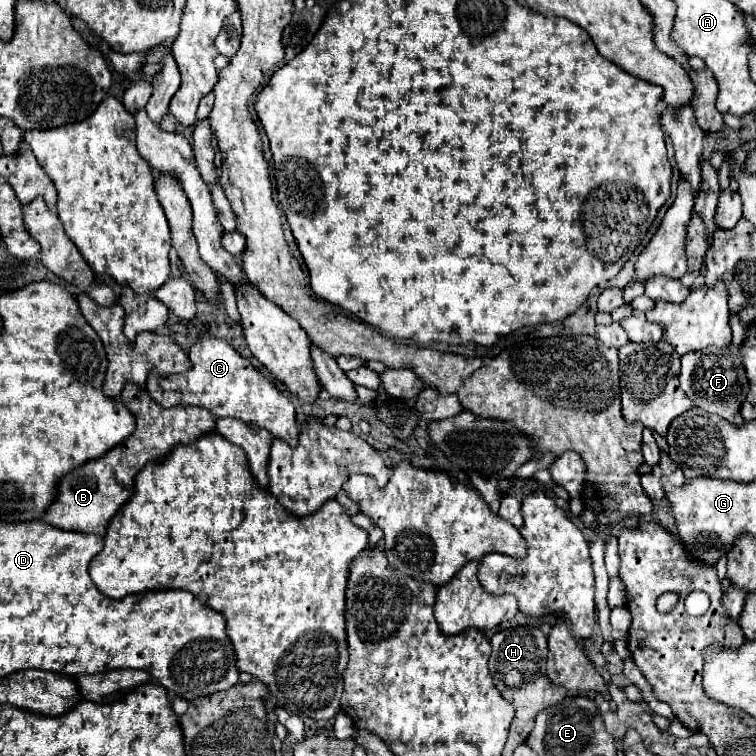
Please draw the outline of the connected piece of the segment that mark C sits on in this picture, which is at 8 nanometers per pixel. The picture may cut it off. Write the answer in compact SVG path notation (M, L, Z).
M204 337L190 347L188 355L192 361L190 371L178 375L160 375L158 371L152 371L148 375L146 389L160 407L174 405L204 407L216 419L236 417L246 423L256 423L268 429L274 437L284 439L292 447L298 443L298 425L292 401L234 347L230 347L220 337Z

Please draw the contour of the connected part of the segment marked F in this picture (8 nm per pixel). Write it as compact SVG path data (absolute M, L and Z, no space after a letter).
M732 343L724 349L704 349L702 353L686 353L682 357L680 387L696 407L702 407L708 413L718 413L734 425L744 423L740 415L740 405L748 393L748 377L744 373L740 351Z

